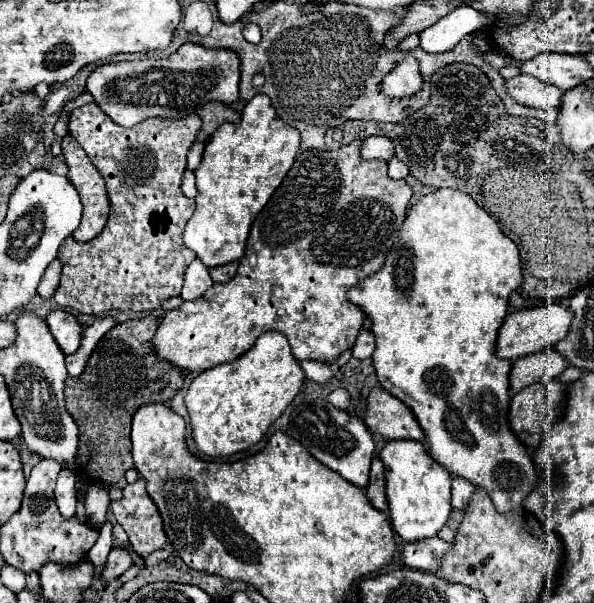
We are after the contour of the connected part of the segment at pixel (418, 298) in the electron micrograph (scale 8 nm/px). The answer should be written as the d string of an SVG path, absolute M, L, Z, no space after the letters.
M437 189L425 197L421 197L409 211L405 217L405 223L401 225L401 235L397 245L393 247L393 251L387 257L385 267L359 281L351 291L349 291L349 301L363 307L363 311L367 313L369 319L373 319L373 333L375 333L375 353L373 353L373 365L379 377L379 383L385 391L389 391L391 395L395 395L397 399L401 399L417 417L419 425L423 427L425 435L427 435L427 445L429 445L429 453L433 455L433 459L437 459L437 463L441 463L453 477L463 477L469 483L473 483L475 487L481 487L489 493L491 501L495 503L497 511L501 511L503 515L509 515L511 511L521 511L521 505L525 501L525 497L531 493L533 487L537 487L539 473L537 473L537 465L535 459L531 457L531 453L527 451L527 447L521 447L521 443L517 443L517 435L513 435L513 431L509 431L509 373L511 373L511 361L507 359L499 359L495 355L495 341L497 341L497 331L505 321L505 315L509 313L509 295L511 291L515 291L523 281L523 269L521 269L521 255L517 245L499 229L499 225L491 219L491 215L481 209L473 197L469 197L467 193L459 191L459 189Z

